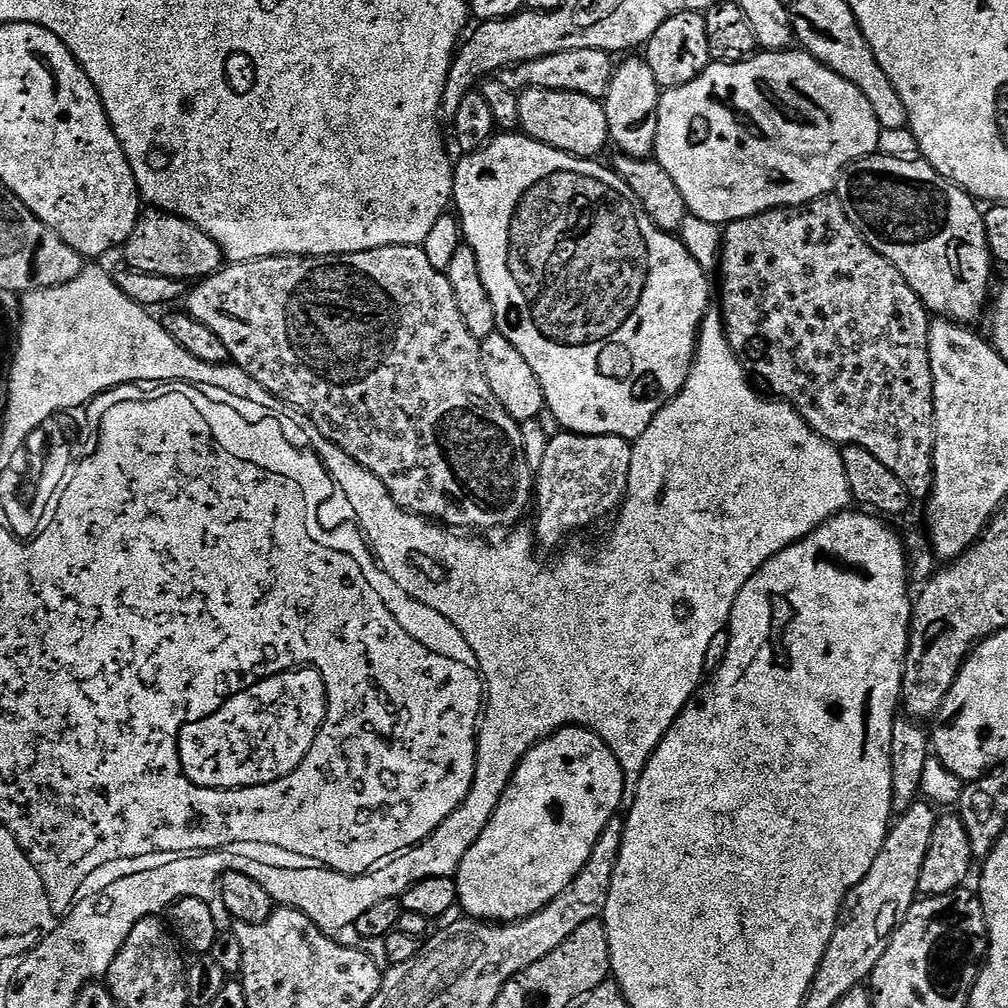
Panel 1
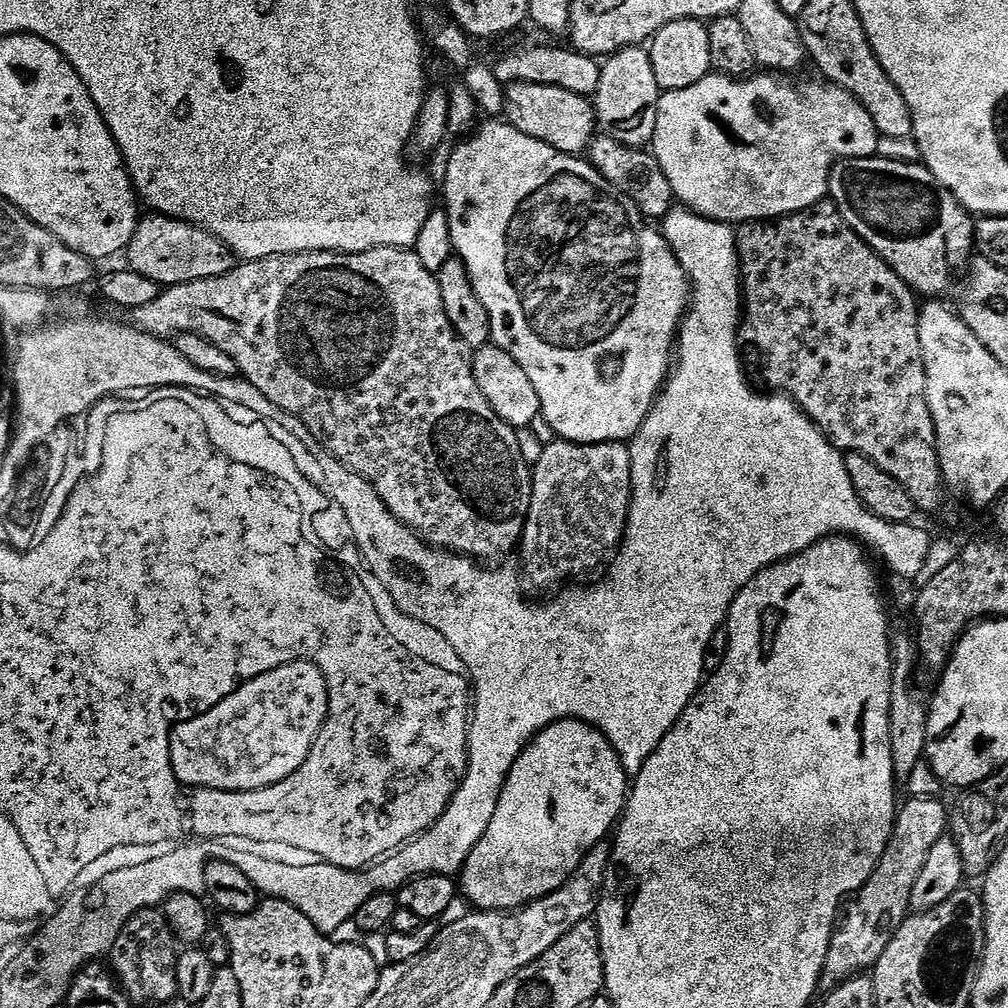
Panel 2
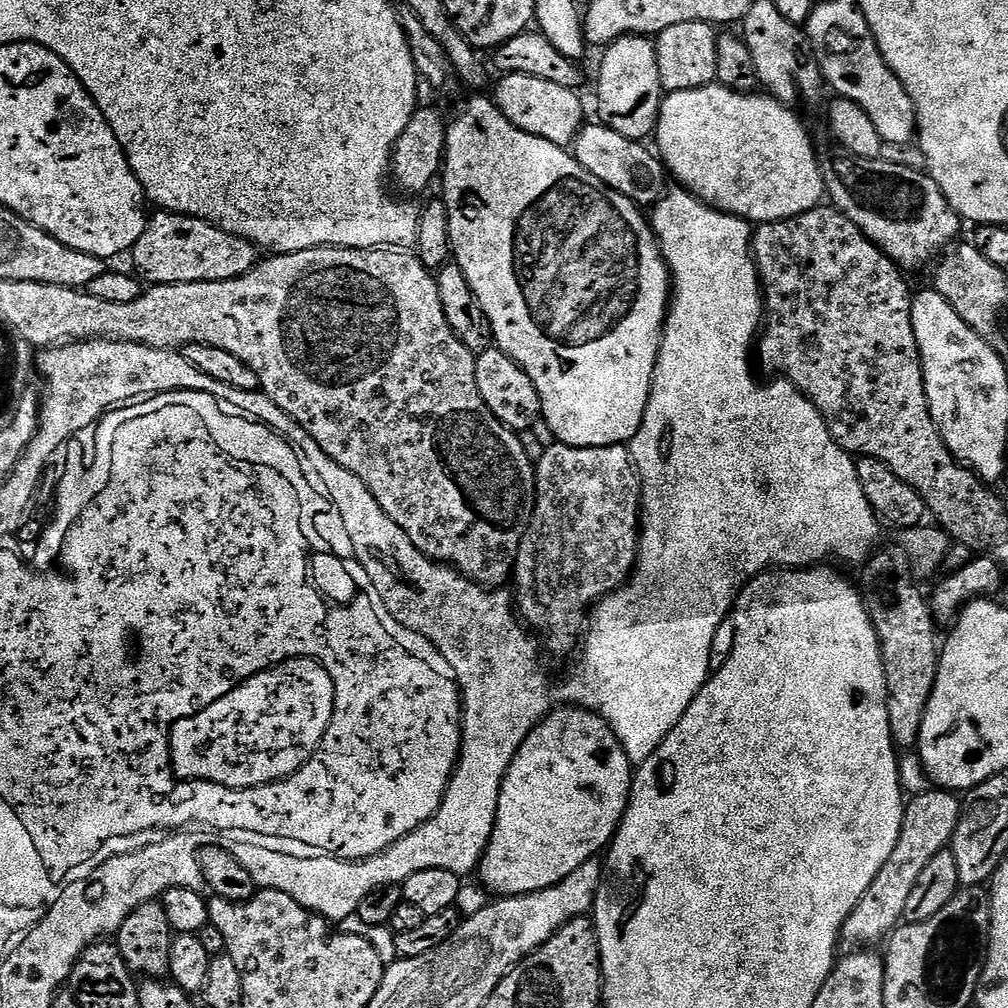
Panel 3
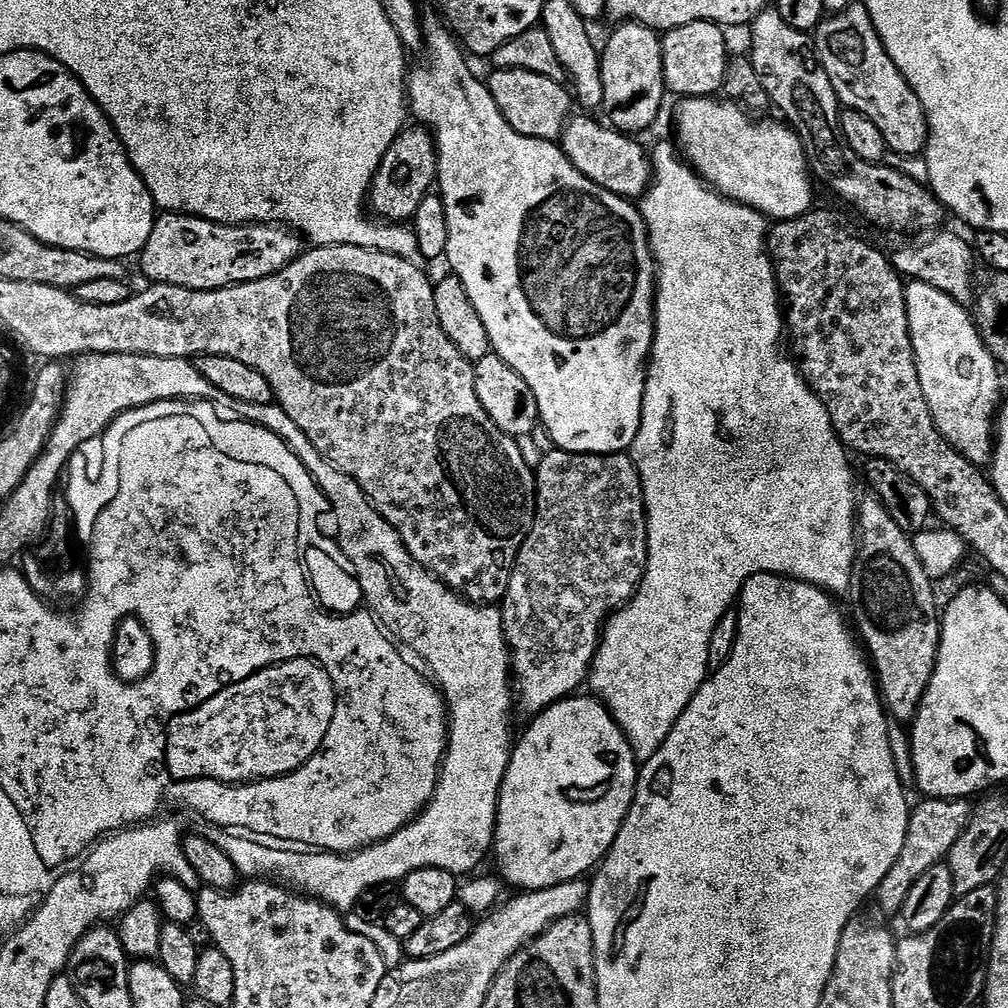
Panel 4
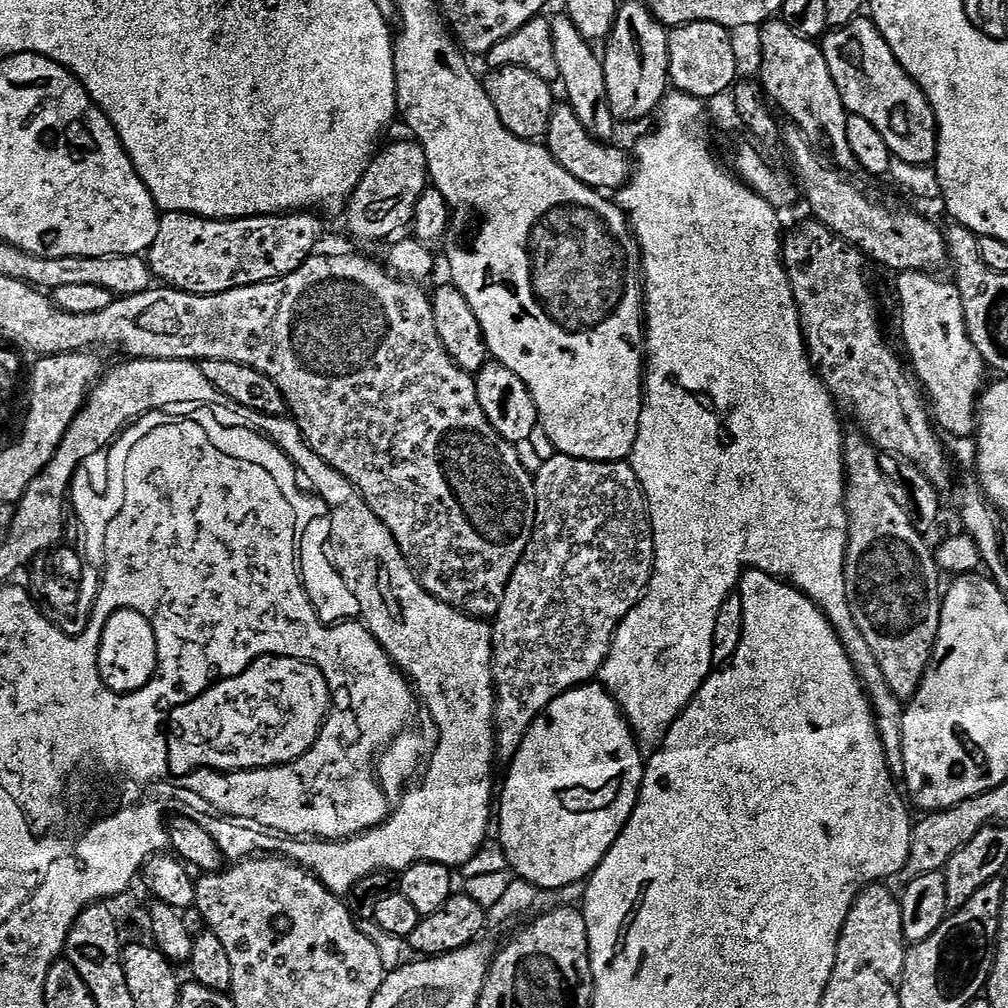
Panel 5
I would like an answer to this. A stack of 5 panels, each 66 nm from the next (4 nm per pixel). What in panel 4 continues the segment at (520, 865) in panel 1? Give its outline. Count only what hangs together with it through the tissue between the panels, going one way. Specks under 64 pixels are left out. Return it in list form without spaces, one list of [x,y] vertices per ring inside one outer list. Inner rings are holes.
[[[573,694],[557,704],[541,712],[531,721],[532,724],[524,732],[524,737],[515,741],[512,749],[512,757],[508,763],[508,769],[504,775],[504,781],[500,787],[500,805],[496,811],[496,839],[494,841],[494,857],[496,856],[496,868],[499,879],[505,885],[513,884],[516,890],[537,892],[550,886],[558,886],[562,882],[570,882],[587,877],[608,855],[608,851],[614,846],[614,838],[618,838],[618,830],[622,830],[622,822],[632,805],[632,799],[636,796],[636,777],[638,775],[638,761],[630,742],[624,736],[624,731],[618,726],[618,722],[612,717],[605,704],[600,703],[591,694]]]

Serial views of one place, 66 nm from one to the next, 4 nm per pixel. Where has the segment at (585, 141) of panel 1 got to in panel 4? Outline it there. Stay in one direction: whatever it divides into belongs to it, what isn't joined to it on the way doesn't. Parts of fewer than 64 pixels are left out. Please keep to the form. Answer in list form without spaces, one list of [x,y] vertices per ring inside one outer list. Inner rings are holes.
[[[501,68],[491,74],[493,76],[486,80],[490,94],[494,94],[494,102],[498,102],[502,118],[506,118],[506,122],[510,122],[518,134],[553,142],[563,137],[564,128],[574,112],[573,93],[564,84],[542,78],[542,74],[534,74],[530,70]]]

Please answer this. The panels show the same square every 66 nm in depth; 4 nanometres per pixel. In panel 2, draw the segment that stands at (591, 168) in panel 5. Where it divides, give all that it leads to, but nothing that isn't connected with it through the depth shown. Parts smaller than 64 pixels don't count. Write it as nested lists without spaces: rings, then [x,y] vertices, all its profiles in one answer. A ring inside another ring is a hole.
[[[600,134],[588,145],[587,159],[592,167],[599,172],[610,174],[610,179],[620,191],[624,192],[638,206],[638,210],[645,218],[652,222],[663,221],[664,217],[674,207],[674,197],[670,178],[662,170],[651,151],[642,148],[631,148],[614,138]]]

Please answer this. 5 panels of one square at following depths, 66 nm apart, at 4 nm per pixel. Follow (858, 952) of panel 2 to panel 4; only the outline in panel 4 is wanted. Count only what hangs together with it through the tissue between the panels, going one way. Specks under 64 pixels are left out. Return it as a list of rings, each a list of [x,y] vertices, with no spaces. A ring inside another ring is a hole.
[[[921,799],[921,804],[911,809],[908,817],[908,833],[906,842],[902,842],[902,854],[898,854],[898,862],[890,866],[886,878],[876,888],[874,900],[880,903],[884,912],[899,913],[900,908],[906,902],[906,894],[910,894],[914,882],[930,870],[930,866],[941,863],[947,857],[948,852],[962,838],[962,830],[968,828],[972,821],[973,805],[967,799],[962,800],[930,800]]]

